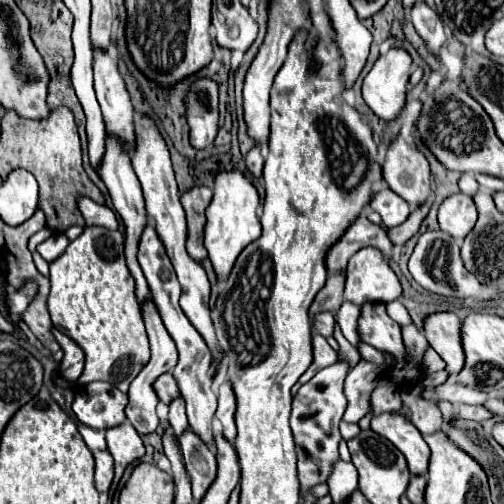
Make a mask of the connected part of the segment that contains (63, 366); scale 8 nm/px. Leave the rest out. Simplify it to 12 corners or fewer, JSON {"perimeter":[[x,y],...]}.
{"perimeter":[[53,330],[65,356],[61,376],[75,384],[85,362],[81,350],[69,336]]}

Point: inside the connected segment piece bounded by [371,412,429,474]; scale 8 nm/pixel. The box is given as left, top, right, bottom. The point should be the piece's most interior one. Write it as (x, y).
(395, 427)

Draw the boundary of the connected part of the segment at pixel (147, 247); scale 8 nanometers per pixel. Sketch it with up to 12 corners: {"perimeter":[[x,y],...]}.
{"perimeter":[[153,224],[137,262],[179,348],[173,376],[191,430],[211,448],[211,352],[179,306],[181,286]]}

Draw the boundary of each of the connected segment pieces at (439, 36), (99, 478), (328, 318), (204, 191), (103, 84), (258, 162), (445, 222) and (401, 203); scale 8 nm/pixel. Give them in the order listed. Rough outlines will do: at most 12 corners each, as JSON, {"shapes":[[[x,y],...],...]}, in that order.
{"shapes":[[[425,2],[411,8],[411,24],[429,54],[439,58],[445,30]],[[95,456],[95,488],[107,492],[113,480],[113,456]],[[321,312],[313,320],[321,336],[333,334],[333,314]],[[213,190],[181,194],[187,216],[187,252],[195,262],[207,258],[203,246],[205,208]],[[93,50],[107,128],[133,148],[133,106],[111,50]],[[253,146],[247,156],[247,170],[261,178],[263,156],[259,146]],[[461,192],[439,206],[439,228],[461,246],[477,222],[473,198]],[[383,180],[373,185],[370,206],[387,228],[403,224],[409,204]]]}

